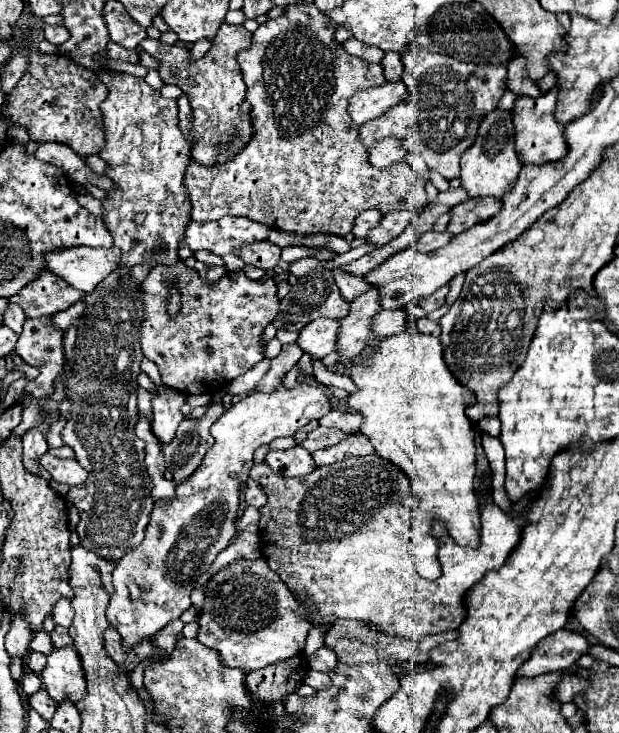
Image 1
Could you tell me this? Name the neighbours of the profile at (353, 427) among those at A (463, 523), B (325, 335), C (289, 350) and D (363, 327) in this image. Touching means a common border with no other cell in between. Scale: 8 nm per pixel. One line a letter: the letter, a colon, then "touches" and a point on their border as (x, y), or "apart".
A: touches (360, 415)
B: apart
C: apart
D: apart

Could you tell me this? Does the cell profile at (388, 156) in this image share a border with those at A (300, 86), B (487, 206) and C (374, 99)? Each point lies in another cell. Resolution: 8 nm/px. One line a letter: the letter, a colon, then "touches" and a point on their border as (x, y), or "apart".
A: touches (384, 167)
B: apart
C: apart

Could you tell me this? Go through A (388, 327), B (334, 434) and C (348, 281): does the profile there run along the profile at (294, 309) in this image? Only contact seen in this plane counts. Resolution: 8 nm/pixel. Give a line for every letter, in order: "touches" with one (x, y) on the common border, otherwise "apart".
A: apart
B: apart
C: touches (338, 287)

